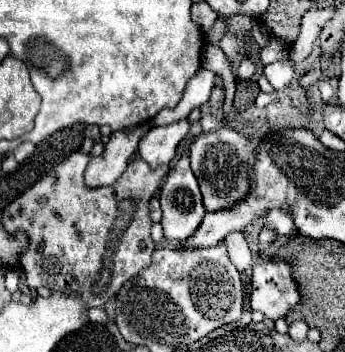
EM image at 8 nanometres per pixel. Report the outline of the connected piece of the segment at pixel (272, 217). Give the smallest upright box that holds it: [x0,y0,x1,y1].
[263,208,294,236]

